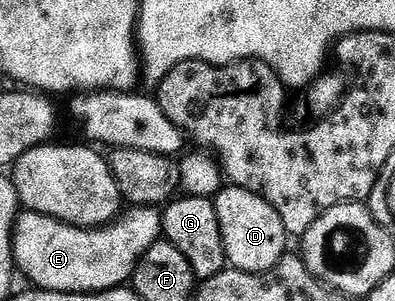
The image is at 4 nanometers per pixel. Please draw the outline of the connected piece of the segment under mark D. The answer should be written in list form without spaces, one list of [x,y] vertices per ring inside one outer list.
[[[228,185],[215,195],[214,202],[218,225],[222,229],[224,258],[235,270],[258,275],[280,263],[289,250],[290,236],[282,225],[282,217],[278,217],[276,210],[262,196]]]

